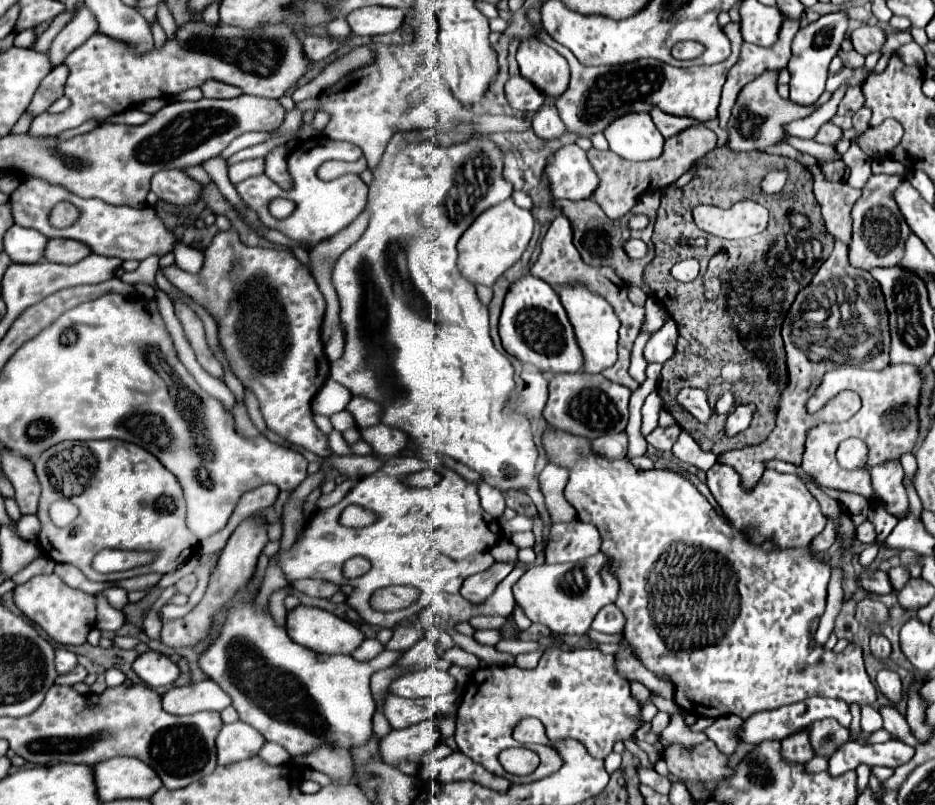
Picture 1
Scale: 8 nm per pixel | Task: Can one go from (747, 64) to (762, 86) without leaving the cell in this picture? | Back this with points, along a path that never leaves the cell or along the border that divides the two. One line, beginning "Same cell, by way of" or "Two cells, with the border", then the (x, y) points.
Two cells, with the border (725, 129), (731, 116), (732, 108), (742, 88), (748, 82), (755, 80), (767, 71), (776, 71), (778, 73)

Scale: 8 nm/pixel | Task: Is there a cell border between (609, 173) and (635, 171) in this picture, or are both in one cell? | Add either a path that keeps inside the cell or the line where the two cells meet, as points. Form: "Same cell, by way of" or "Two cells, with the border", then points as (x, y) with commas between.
Same cell, by way of (621, 181)

